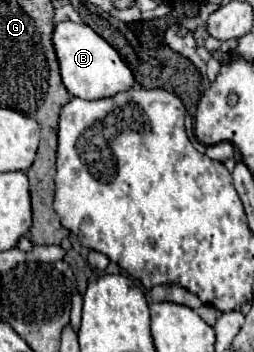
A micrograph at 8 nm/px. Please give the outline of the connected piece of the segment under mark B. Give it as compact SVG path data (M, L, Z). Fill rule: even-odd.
M72 21L56 23L54 49L60 61L62 81L70 95L80 99L104 99L114 97L120 91L128 91L134 85L134 75L128 65L120 59L118 51L110 47L92 27L78 25Z

